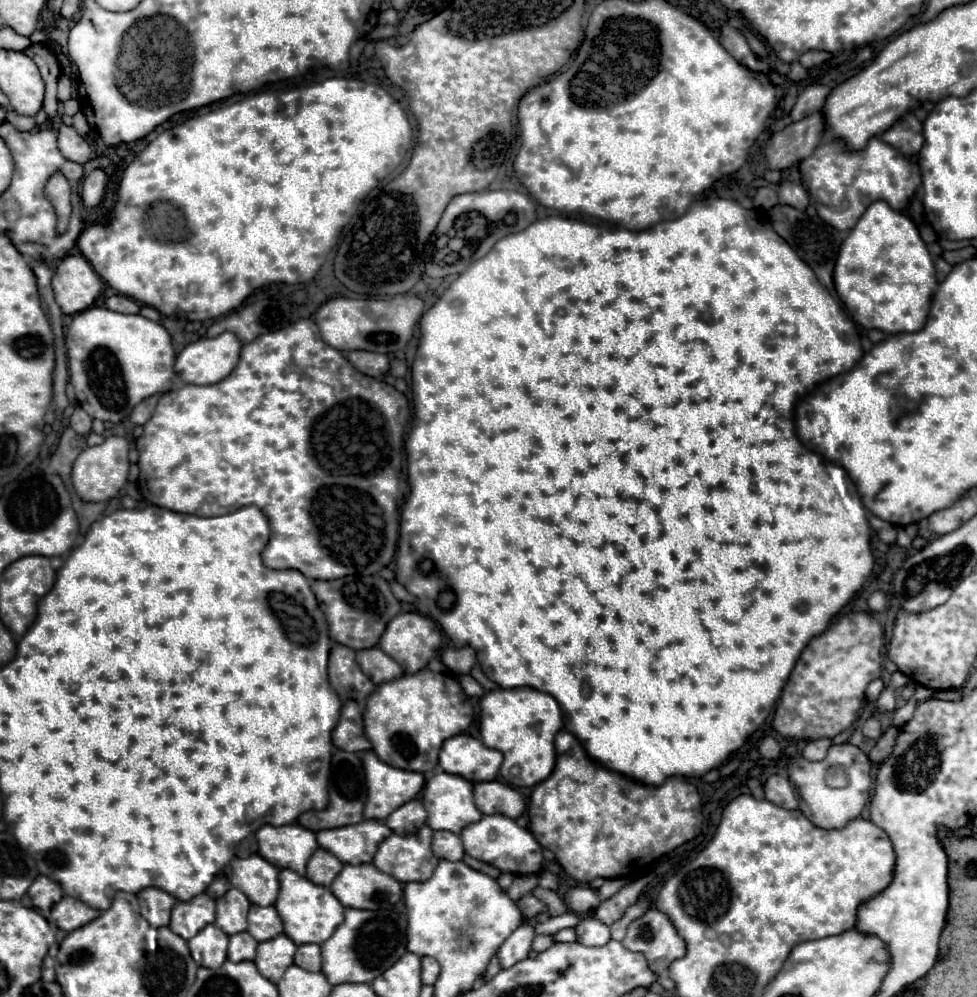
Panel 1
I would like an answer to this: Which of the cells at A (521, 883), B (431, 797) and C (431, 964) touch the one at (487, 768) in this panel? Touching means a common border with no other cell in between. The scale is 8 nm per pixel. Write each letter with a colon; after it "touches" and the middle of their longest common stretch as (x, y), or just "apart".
A: apart
B: touches (456, 774)
C: apart

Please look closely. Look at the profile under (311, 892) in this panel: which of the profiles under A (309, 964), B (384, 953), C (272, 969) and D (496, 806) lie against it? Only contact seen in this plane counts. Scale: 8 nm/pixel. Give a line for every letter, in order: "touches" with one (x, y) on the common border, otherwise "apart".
A: touches (309, 943)
B: touches (335, 929)
C: touches (290, 938)
D: apart

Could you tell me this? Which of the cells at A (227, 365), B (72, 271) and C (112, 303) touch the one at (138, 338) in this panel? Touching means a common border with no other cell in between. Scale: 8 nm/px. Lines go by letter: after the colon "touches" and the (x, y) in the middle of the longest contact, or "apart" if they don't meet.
A: touches (173, 367)
B: touches (82, 310)
C: touches (119, 312)

